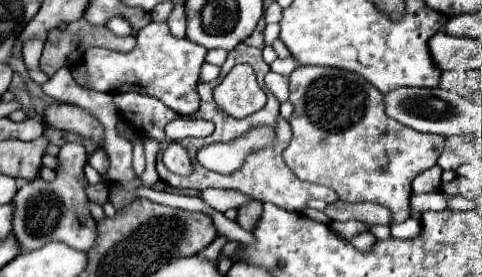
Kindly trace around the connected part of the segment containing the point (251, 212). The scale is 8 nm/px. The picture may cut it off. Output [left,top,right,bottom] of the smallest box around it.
[237,200,263,232]

